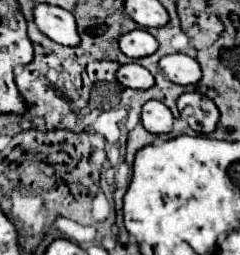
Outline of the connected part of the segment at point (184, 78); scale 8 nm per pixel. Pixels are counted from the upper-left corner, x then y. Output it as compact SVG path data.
M169 54L159 60L159 70L175 84L195 84L201 78L199 64L187 54Z

